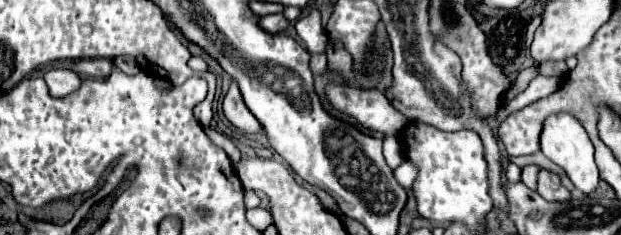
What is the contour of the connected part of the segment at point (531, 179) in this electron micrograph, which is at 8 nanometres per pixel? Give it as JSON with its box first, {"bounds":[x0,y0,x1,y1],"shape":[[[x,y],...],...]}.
{"bounds":[522,164,544,190],"shape":[[[528,164],[528,166],[524,166],[524,168],[522,168],[522,182],[524,182],[530,190],[536,190],[540,170],[544,170],[544,168],[542,168],[542,166],[538,166],[538,164]]]}

